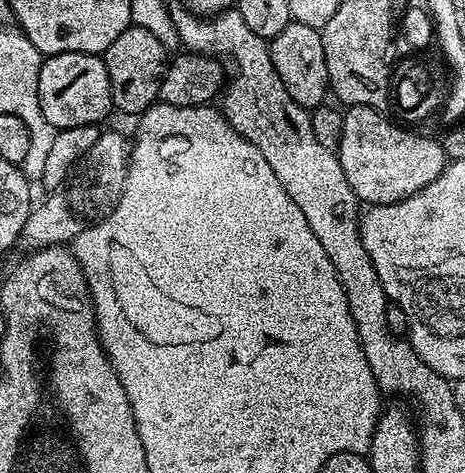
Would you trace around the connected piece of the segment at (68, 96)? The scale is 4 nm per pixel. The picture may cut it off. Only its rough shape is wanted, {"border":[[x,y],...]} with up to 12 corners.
{"border":[[43,57],[38,99],[55,131],[114,110],[105,57]]}

